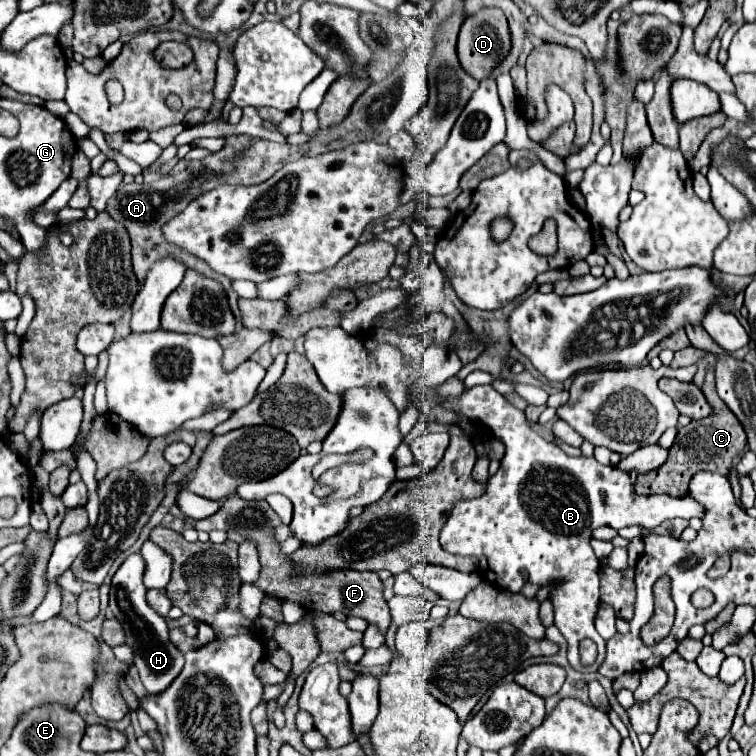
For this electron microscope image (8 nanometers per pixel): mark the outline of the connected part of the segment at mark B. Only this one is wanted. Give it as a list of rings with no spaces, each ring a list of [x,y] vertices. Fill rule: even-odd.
[[[472,386],[456,398],[427,396],[425,394],[420,412],[428,416],[429,407],[436,405],[454,410],[458,414],[464,414],[470,420],[478,420],[478,422],[486,424],[492,430],[492,434],[498,440],[502,440],[506,446],[506,454],[500,462],[500,470],[488,478],[486,494],[479,498],[472,498],[472,500],[458,500],[452,506],[450,514],[448,514],[448,522],[444,524],[444,528],[440,532],[440,544],[450,554],[480,558],[482,568],[484,568],[484,570],[480,570],[482,578],[486,578],[491,584],[496,584],[498,588],[508,590],[512,594],[518,594],[526,580],[532,584],[550,584],[552,580],[562,578],[564,584],[556,592],[552,592],[552,604],[554,604],[554,614],[556,614],[554,624],[558,626],[558,630],[564,634],[564,638],[568,642],[570,666],[578,672],[596,672],[600,666],[600,660],[604,660],[604,640],[600,638],[600,634],[594,628],[594,618],[596,618],[596,612],[600,606],[600,594],[598,594],[600,562],[594,556],[592,546],[590,546],[592,530],[600,528],[600,526],[612,526],[618,530],[624,526],[640,526],[640,528],[652,530],[670,518],[686,518],[686,520],[702,518],[706,514],[706,508],[690,496],[674,498],[668,494],[652,494],[652,496],[636,494],[632,488],[630,476],[626,472],[622,472],[614,466],[604,466],[604,464],[596,462],[594,458],[584,458],[584,456],[572,458],[572,456],[564,454],[560,448],[548,444],[538,434],[534,434],[526,424],[524,412],[514,408],[492,386]],[[600,492],[606,492],[606,496],[608,496],[606,502],[602,502]],[[522,570],[528,572],[528,578],[522,576]],[[584,638],[594,640],[598,646],[598,654],[600,654],[600,660],[594,660],[594,664],[590,664],[590,666],[584,666],[578,656],[578,644]]]

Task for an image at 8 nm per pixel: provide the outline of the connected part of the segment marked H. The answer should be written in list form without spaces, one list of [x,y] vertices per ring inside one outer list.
[[[130,554],[112,578],[110,610],[114,612],[114,618],[122,624],[122,628],[126,632],[124,644],[130,646],[134,652],[134,666],[138,668],[138,674],[140,674],[140,680],[142,680],[146,692],[150,696],[158,696],[182,672],[184,656],[170,640],[166,618],[160,616],[146,602],[146,586],[142,582],[142,574],[144,574],[144,560],[140,558],[140,554]]]

